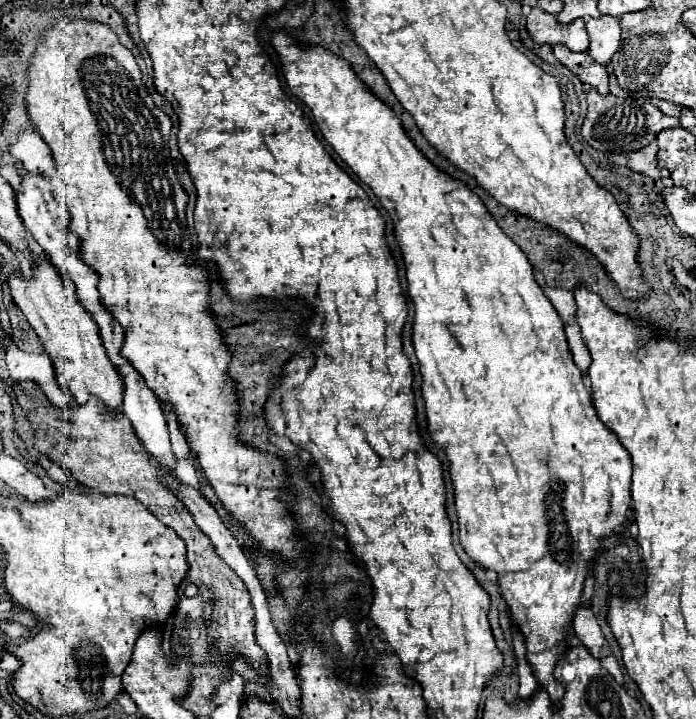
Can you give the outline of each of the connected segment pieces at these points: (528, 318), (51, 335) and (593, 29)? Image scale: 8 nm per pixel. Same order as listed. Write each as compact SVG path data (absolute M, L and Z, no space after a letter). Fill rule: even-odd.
M284 31L276 33L272 39L274 49L280 55L282 67L284 67L284 77L290 87L290 91L302 99L310 111L314 113L314 119L324 135L324 139L332 145L332 149L342 157L342 161L358 175L362 183L366 183L378 201L388 209L392 221L394 221L394 231L396 231L396 241L402 249L404 263L406 263L406 279L408 279L408 293L414 301L416 307L416 319L414 319L414 347L418 351L418 361L420 361L420 371L422 371L422 395L426 403L426 415L428 415L428 433L432 441L442 447L448 455L450 461L450 475L454 483L454 495L456 495L456 511L458 511L458 523L460 523L460 543L468 557L478 563L484 569L496 571L498 573L498 585L502 589L502 597L508 605L510 619L516 623L518 631L524 635L526 643L526 661L532 665L534 677L538 679L538 685L550 695L550 701L560 701L566 693L566 687L552 677L554 665L560 657L566 655L568 651L568 637L572 635L572 619L574 611L582 607L582 591L588 575L588 563L596 563L598 557L608 549L604 541L612 541L612 545L626 545L628 547L628 565L634 575L634 581L640 577L640 557L638 557L638 545L632 539L628 527L624 525L628 521L630 513L630 477L632 477L632 461L628 451L618 443L618 437L598 419L596 409L592 405L590 391L584 385L582 373L572 361L572 353L568 349L568 341L564 335L564 323L558 317L556 309L540 289L540 285L534 279L534 269L526 255L520 251L516 243L510 243L506 235L500 231L500 227L494 223L494 217L486 211L484 203L458 179L452 179L450 175L442 173L436 169L418 149L414 149L414 143L410 143L410 137L406 131L402 131L402 123L398 123L398 117L394 111L382 103L376 95L370 93L370 89L358 81L356 73L352 71L350 63L344 59L332 55L330 51L324 51L322 47L314 49L302 49L294 39L290 39ZM448 445L458 449L458 451L448 451ZM552 505L560 505L556 511Z
M36 255L36 265L32 267L32 279L24 279L22 275L10 277L10 289L14 303L22 309L28 323L40 337L44 351L50 355L56 375L62 387L66 387L78 403L86 403L90 395L100 397L112 411L122 403L122 379L114 365L110 363L106 349L102 347L102 339L98 335L98 325L86 309L78 303L74 285L58 275L58 269L44 259L44 255Z
M604 15L604 17L586 17L586 29L590 35L590 47L588 53L590 57L600 63L606 65L610 63L610 57L616 53L618 45L620 45L620 23L616 17Z

